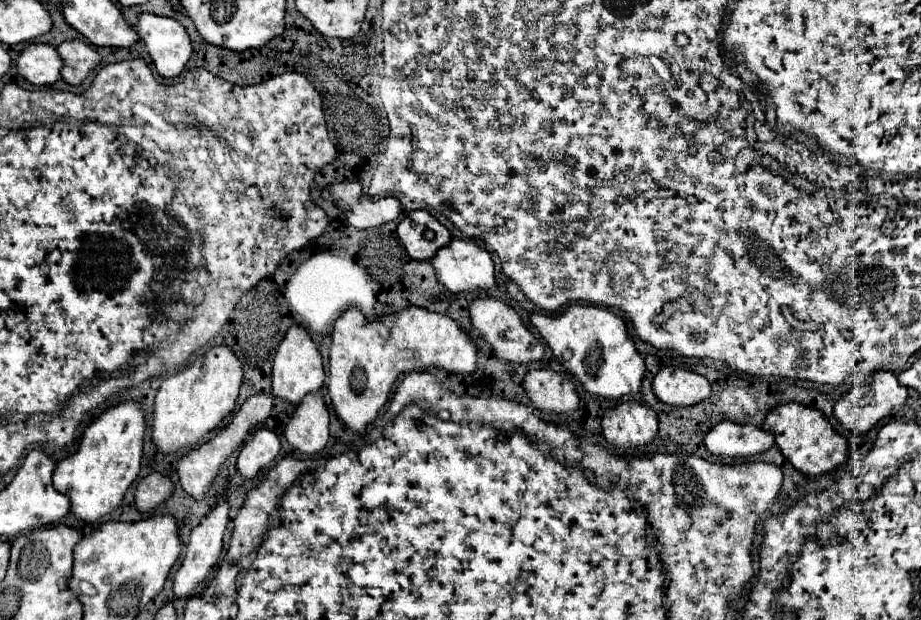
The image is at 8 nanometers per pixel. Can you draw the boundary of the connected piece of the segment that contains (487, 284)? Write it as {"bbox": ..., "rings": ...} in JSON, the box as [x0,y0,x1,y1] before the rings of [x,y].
{"bbox":[433,237,495,293],"rings":[[[453,237],[435,257],[433,267],[441,285],[451,293],[491,289],[495,285],[495,265],[491,253],[475,241]]]}

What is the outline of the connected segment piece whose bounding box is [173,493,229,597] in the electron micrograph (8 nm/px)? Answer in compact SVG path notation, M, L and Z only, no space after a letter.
M223 493L213 509L201 519L201 523L191 531L191 537L189 537L189 545L187 545L187 551L185 551L185 559L181 563L181 567L177 569L175 573L175 585L173 585L173 591L177 597L191 597L199 585L199 581L205 581L207 575L211 573L211 569L215 567L217 559L219 559L219 553L221 553L221 547L223 547L223 533L225 533L225 527L227 527L227 517L229 513L229 503L227 503L227 495Z

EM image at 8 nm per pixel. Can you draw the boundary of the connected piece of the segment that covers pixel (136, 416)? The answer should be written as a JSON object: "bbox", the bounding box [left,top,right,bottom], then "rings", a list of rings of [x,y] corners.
{"bbox":[53,401,145,523],"rings":[[[137,401],[117,403],[95,417],[85,427],[77,451],[57,463],[53,485],[71,499],[71,511],[77,519],[93,523],[121,505],[125,491],[139,475],[145,429],[145,413]]]}

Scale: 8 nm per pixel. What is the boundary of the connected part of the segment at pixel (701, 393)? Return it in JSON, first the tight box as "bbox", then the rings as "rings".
{"bbox":[653,367,711,407],"rings":[[[663,367],[653,379],[653,391],[663,403],[689,407],[707,399],[711,395],[711,385],[707,377],[693,371],[675,367],[669,373],[669,367]]]}

